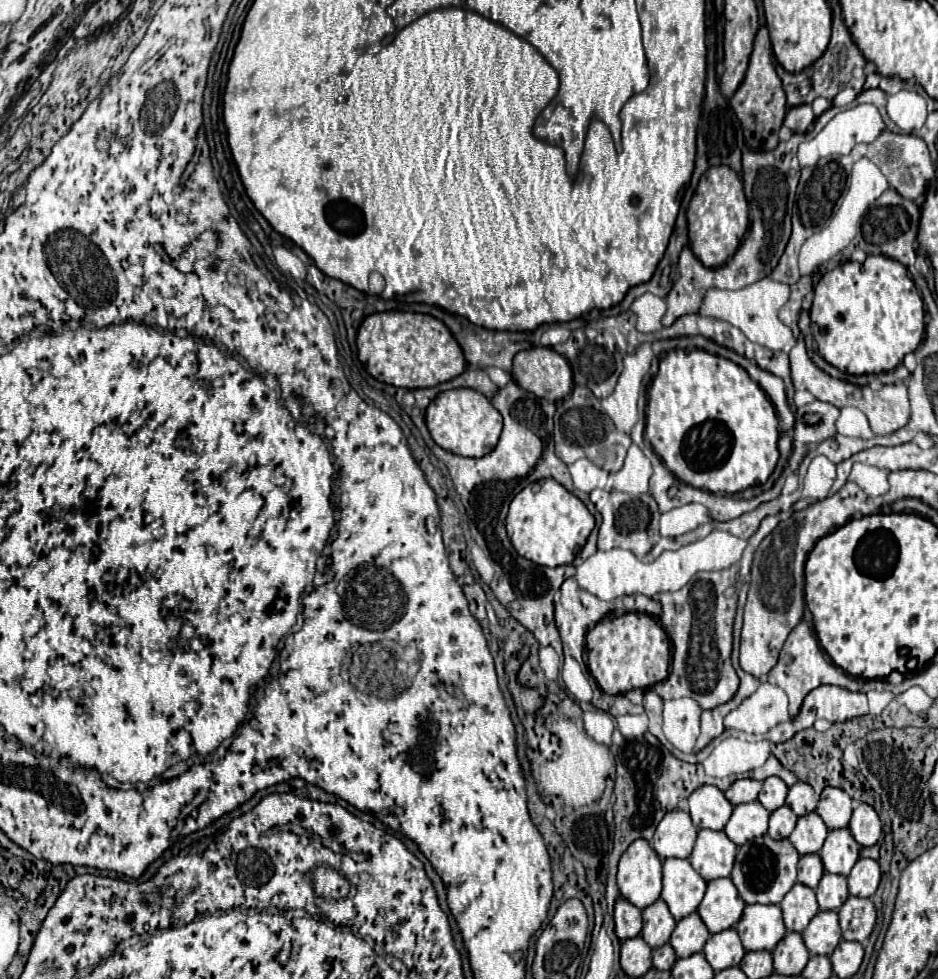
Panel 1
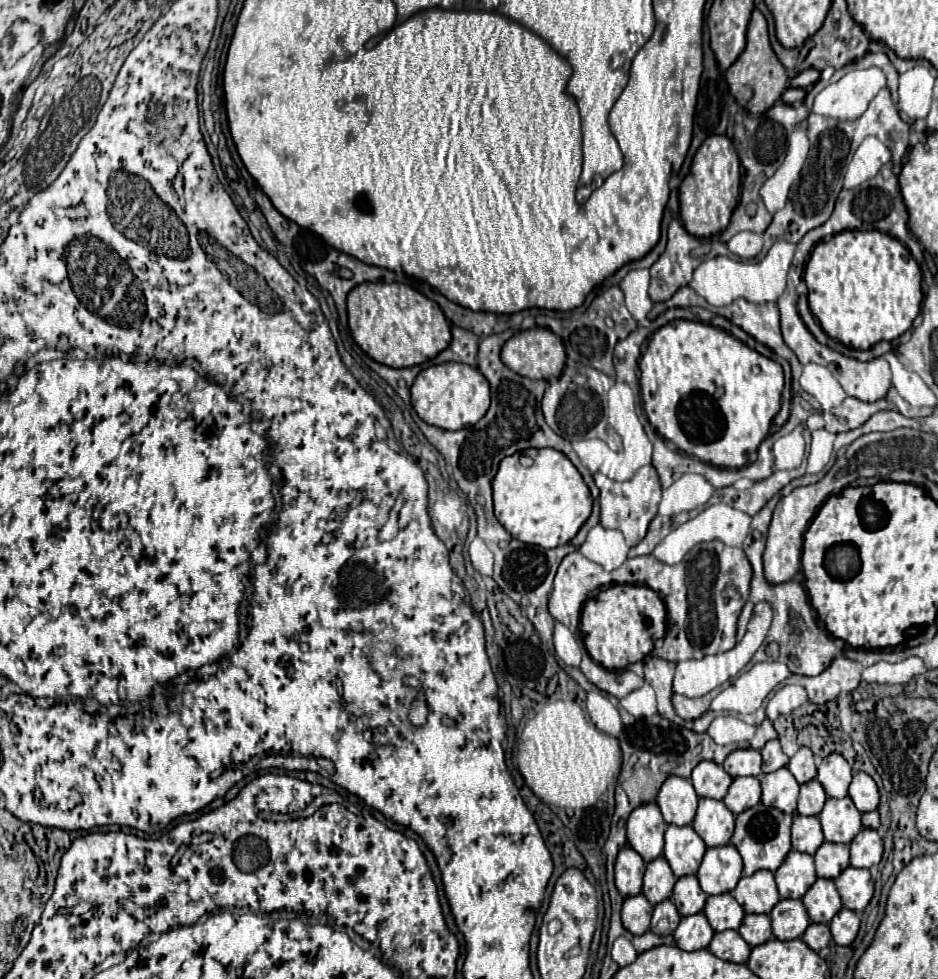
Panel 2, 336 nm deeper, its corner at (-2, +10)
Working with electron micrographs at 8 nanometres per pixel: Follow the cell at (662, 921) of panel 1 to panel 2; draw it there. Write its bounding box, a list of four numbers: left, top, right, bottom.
[642,856,676,906]

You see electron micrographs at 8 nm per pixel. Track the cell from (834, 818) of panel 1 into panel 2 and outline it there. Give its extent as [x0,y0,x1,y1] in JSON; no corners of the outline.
[816,754,852,798]

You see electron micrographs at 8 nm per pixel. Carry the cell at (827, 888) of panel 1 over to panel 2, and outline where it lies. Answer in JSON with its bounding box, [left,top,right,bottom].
[814,842,850,880]

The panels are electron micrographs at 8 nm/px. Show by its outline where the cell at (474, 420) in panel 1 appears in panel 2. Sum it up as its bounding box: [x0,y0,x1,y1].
[412,362,490,430]

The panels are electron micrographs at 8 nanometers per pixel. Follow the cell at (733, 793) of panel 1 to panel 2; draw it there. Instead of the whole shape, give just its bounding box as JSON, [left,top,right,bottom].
[724,750,762,776]

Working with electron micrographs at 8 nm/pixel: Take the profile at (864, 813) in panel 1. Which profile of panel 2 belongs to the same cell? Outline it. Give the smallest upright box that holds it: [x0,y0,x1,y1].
[848,772,878,812]

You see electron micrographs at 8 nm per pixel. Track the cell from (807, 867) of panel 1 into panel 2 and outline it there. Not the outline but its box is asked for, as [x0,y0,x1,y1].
[792,816,824,856]

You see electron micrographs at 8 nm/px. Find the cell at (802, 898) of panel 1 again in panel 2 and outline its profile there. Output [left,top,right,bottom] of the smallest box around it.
[776,850,816,900]

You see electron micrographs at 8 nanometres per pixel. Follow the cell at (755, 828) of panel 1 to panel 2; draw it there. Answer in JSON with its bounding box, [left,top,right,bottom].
[724,776,760,816]

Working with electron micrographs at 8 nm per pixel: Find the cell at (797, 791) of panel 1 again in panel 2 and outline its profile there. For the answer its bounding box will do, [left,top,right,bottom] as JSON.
[788,748,816,784]

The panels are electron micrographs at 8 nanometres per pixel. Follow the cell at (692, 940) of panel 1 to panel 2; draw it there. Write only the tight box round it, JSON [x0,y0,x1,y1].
[672,874,708,916]

